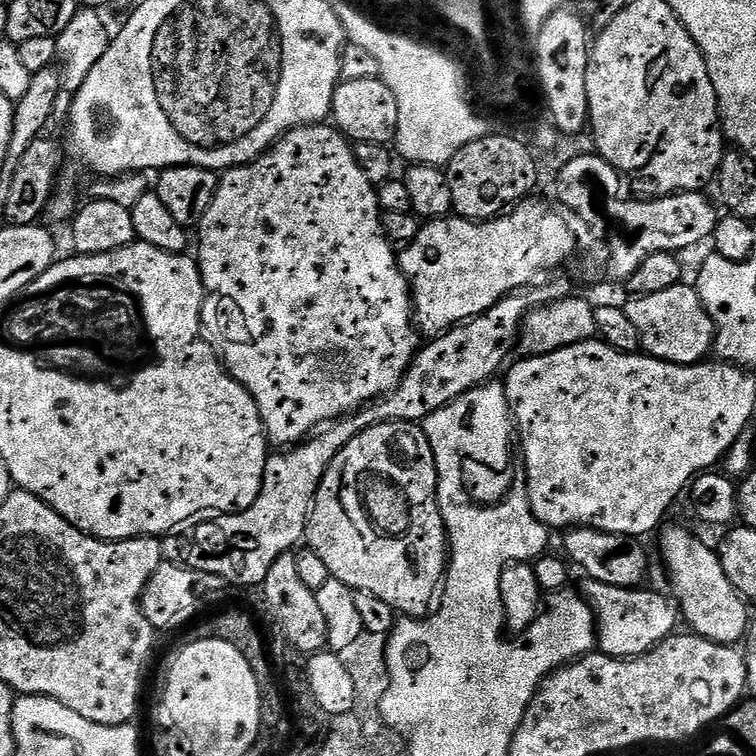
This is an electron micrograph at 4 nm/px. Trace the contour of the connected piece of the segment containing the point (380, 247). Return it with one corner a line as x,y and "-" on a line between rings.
327,123
293,128
292,131
285,132
275,145
257,160
227,169
219,177
214,202
198,225
199,232
198,263
206,293
202,317
204,327
207,335
218,345
219,355
230,375
243,388
247,388
254,398
264,423
264,431
273,445
296,446
321,426
353,415
361,408
387,397
399,387
422,344
414,327
412,290
400,268
397,249
384,231
384,217
377,185
372,184
370,178
366,178
362,166
358,166
353,145
343,132

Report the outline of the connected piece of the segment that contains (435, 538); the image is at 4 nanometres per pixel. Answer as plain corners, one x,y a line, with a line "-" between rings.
392,420
389,424
376,424
365,432
358,433
341,452
330,462
326,474
322,478
320,488
316,491
316,502
312,506
312,514
308,517
308,531
306,533
307,547
322,563
326,565
329,577
338,582
346,582
353,592
369,592
382,598
389,606
404,618
424,618
433,611
438,597
442,592
442,585
450,563
450,537
448,529
444,527
444,519
440,513
438,494
438,470
436,469
436,455
426,438
423,427
410,420

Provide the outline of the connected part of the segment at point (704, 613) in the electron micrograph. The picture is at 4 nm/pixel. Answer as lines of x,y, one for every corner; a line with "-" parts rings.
667,528
659,533
660,552
664,555
664,564
672,579
671,591
682,613
683,623
688,623
695,635
715,644
739,645
739,640
741,643
750,631
750,605
730,582
730,578
726,578
726,570
722,570
717,549
703,544
688,528

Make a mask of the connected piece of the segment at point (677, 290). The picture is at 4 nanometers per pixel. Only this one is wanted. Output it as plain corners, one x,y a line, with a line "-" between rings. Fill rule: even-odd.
681,282
670,290
658,290
658,294
637,295
636,300
626,304
630,322
638,326
640,347
656,360
671,364
698,364
707,352
713,351
716,342
716,323
706,310
700,293
691,283

